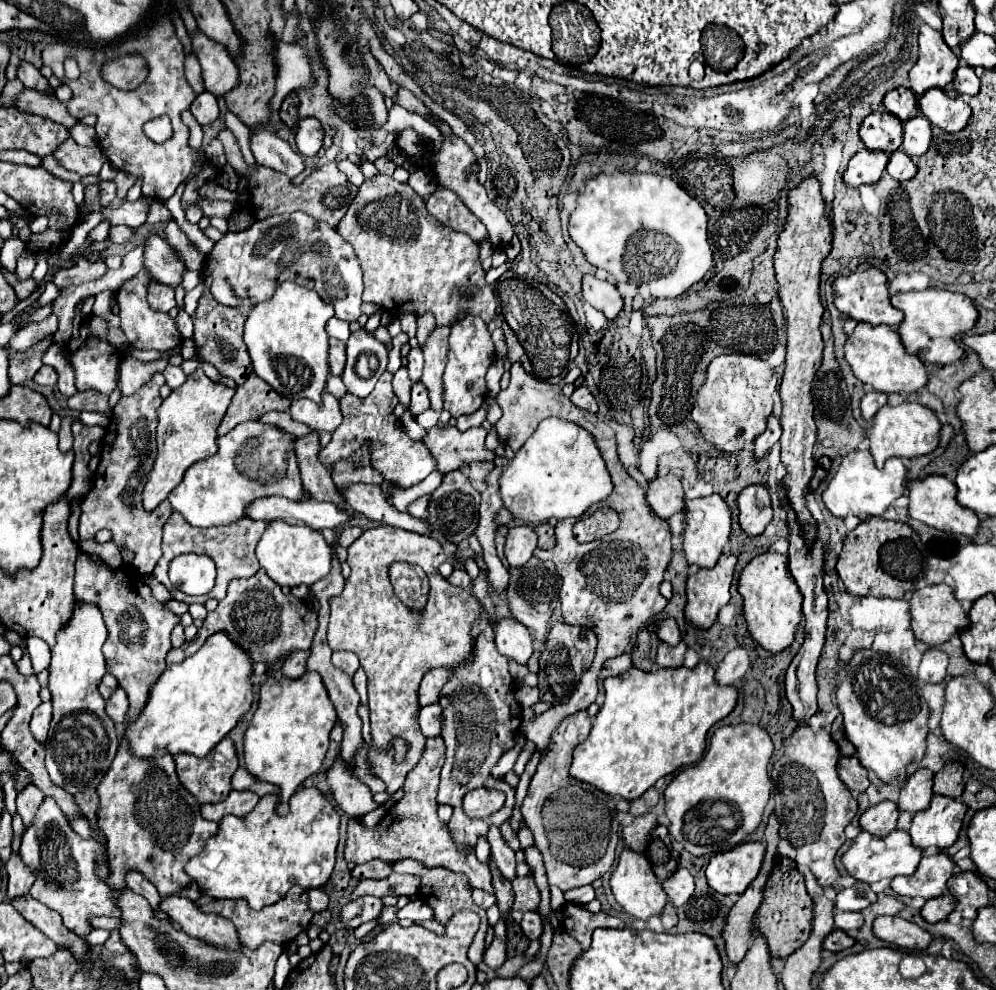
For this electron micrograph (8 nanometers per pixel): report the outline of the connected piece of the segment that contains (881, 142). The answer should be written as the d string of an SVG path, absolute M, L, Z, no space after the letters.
M872 113L860 125L860 139L870 151L894 153L902 145L902 121L892 113Z

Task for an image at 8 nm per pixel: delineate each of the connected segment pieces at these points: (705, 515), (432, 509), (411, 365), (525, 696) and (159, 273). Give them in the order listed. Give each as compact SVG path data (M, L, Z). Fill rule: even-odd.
M712 493L708 497L700 497L694 501L686 501L686 529L684 529L684 555L688 563L694 563L698 567L714 567L718 557L722 555L722 547L728 543L732 535L732 523L730 523L730 509L726 501L718 495Z
M452 471L446 473L442 479L442 485L432 493L432 501L428 505L428 523L438 523L442 527L442 535L452 543L466 541L478 527L478 507L480 507L480 493L472 487L470 479L460 473Z
M412 349L408 353L408 373L410 373L410 381L416 383L422 377L422 367L424 367L424 355L422 349Z
M518 689L516 691L516 699L518 699L518 703L522 707L532 707L532 705L536 705L540 701L538 689Z
M146 235L142 245L144 245L144 267L148 269L148 273L152 273L156 281L166 283L170 287L180 285L186 267L182 261L178 261L172 247L158 235Z

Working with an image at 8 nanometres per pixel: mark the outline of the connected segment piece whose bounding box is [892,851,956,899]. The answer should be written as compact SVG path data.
M940 851L938 855L932 857L922 857L920 867L916 869L914 875L908 877L894 877L892 879L892 889L898 895L906 895L906 897L940 897L946 893L946 883L948 879L954 875L956 871L956 863L944 853Z

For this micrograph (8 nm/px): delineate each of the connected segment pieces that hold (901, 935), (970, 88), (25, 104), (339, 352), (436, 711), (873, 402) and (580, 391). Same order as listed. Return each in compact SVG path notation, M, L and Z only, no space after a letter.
M900 915L892 917L878 917L874 921L874 935L882 941L894 943L898 947L904 947L908 951L926 951L932 943L932 935L924 931L920 925L902 919Z
M958 67L954 73L954 89L960 95L974 97L980 91L980 79L976 77L972 67Z
M24 89L20 95L18 95L18 103L16 103L18 109L22 111L28 111L28 113L36 113L36 115L42 115L42 117L48 117L56 123L62 123L66 127L72 127L78 123L78 119L74 119L66 105L62 101L58 101L56 97L50 97L50 95L44 95L44 93L38 93L38 91L30 91L30 89Z
M330 339L330 357L328 357L330 373L332 375L342 375L344 361L346 361L346 343Z
M440 705L422 707L418 711L418 723L420 723L420 729L422 729L424 737L442 737L444 719L442 719Z
M870 391L866 393L866 397L862 399L862 417L866 421L872 421L872 417L888 403L888 397L884 393L878 391Z
M578 387L572 395L570 395L570 401L576 403L580 409L586 409L590 413L596 413L598 411L598 405L596 405L596 399L592 397L592 393L588 391L588 387Z

